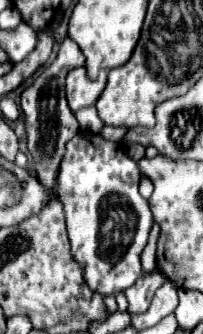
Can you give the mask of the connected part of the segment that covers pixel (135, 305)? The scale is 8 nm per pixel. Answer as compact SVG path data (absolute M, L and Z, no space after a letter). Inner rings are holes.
M152 270L152 272L146 272L140 280L136 280L136 284L132 284L124 294L128 298L128 312L144 312L148 308L148 304L152 302L152 296L154 292L164 284L168 282L168 278L160 272L160 270Z

